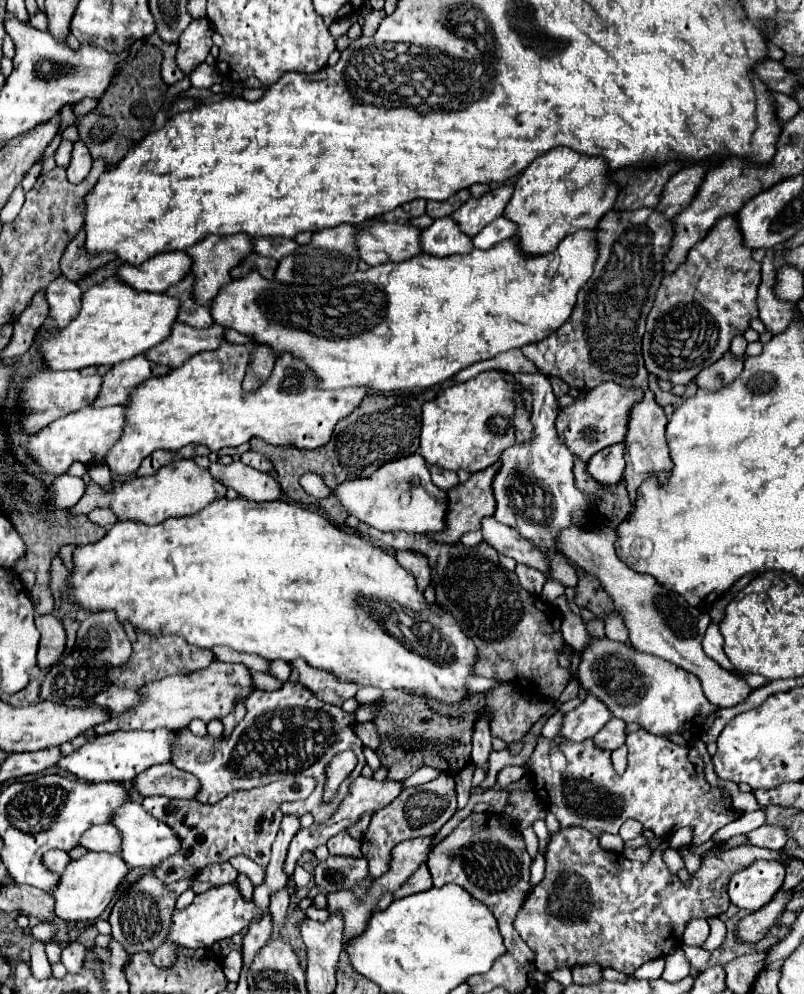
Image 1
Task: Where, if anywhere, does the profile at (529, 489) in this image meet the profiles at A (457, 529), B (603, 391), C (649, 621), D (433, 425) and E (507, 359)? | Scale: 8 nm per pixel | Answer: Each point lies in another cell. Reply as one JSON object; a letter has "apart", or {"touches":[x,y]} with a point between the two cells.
{"A":{"touches":[492,487]},"B":{"touches":[561,437]},"C":{"touches":[560,531]},"D":{"touches":[504,450]},"E":{"touches":[524,371]}}

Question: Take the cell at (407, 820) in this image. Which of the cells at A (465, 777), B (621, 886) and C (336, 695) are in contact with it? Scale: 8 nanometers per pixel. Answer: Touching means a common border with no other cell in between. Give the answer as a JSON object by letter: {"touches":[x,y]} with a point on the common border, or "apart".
{"A":{"touches":[455,792]},"B":"apart","C":"apart"}

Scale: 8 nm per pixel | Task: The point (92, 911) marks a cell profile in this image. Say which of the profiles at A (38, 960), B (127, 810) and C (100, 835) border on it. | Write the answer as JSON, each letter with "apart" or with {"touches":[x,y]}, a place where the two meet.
{"A":"apart","B":{"touches":[123,860]},"C":{"touches":[103,851]}}

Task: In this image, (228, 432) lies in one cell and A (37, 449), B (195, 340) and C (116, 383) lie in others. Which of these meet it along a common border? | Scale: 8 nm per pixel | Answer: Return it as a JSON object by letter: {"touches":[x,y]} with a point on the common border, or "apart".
{"A":{"touches":[120,434]},"B":{"touches":[197,353]},"C":{"touches":[144,381]}}

